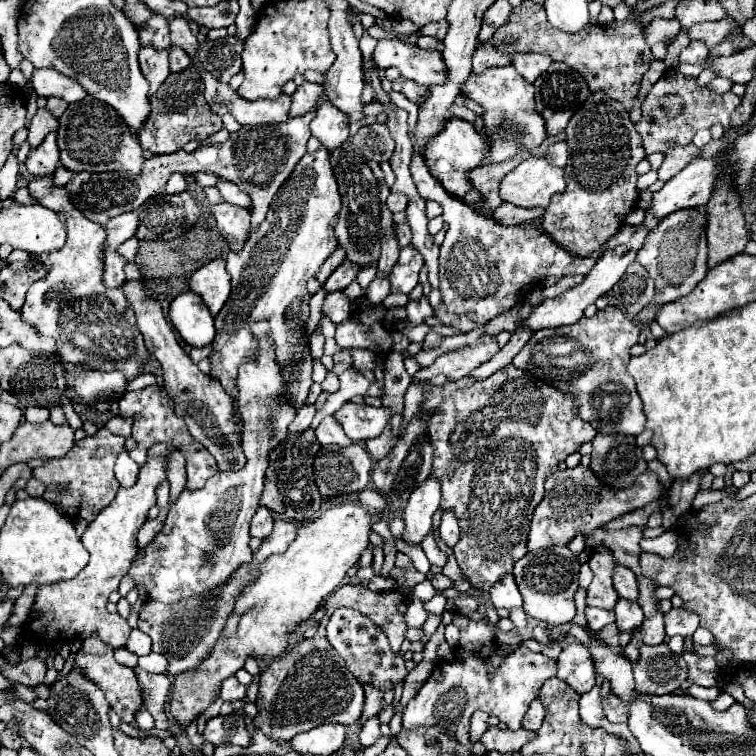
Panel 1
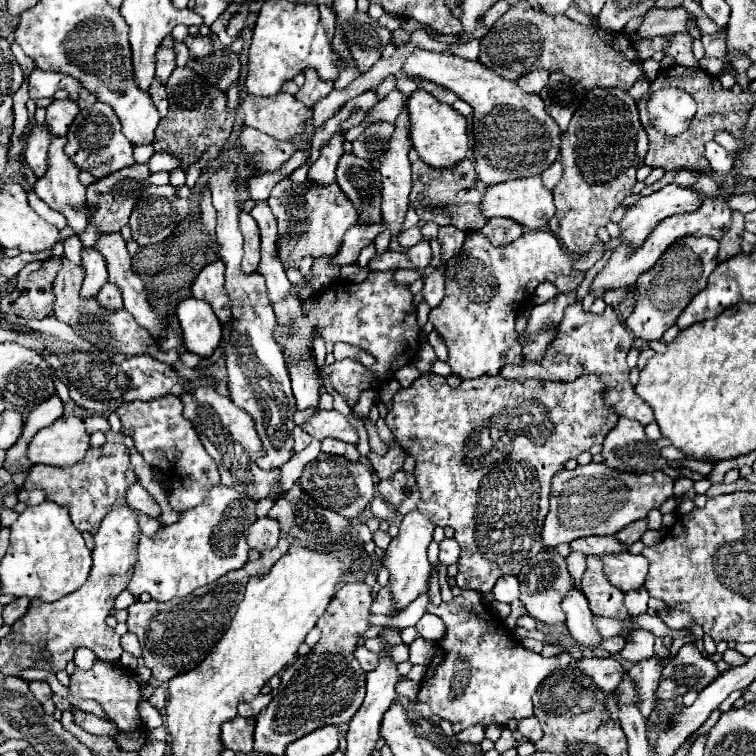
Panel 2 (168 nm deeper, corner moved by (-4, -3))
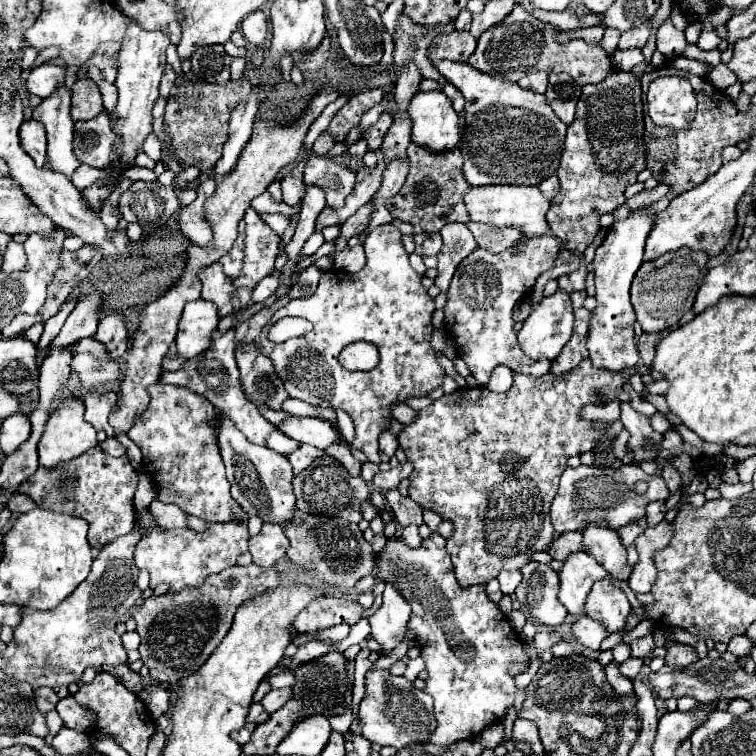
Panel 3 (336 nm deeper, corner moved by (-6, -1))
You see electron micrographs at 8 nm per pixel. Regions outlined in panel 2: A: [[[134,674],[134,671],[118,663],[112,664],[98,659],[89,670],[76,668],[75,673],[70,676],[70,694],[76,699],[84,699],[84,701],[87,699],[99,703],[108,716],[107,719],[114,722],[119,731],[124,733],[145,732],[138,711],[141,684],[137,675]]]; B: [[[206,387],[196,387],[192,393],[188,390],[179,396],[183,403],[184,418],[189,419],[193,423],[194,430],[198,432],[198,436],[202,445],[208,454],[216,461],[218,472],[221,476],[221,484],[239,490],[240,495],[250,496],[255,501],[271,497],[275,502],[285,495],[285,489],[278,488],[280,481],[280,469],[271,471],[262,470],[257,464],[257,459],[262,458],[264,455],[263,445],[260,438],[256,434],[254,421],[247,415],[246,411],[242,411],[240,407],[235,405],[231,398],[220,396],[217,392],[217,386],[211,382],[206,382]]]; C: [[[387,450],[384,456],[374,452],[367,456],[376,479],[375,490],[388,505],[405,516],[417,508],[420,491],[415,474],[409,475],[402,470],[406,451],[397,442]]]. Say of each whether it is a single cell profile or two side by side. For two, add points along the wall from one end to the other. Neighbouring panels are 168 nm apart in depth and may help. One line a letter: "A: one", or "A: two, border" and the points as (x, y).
A: one
B: one
C: two, border (401, 470), (397, 470), (387, 479), (376, 481)

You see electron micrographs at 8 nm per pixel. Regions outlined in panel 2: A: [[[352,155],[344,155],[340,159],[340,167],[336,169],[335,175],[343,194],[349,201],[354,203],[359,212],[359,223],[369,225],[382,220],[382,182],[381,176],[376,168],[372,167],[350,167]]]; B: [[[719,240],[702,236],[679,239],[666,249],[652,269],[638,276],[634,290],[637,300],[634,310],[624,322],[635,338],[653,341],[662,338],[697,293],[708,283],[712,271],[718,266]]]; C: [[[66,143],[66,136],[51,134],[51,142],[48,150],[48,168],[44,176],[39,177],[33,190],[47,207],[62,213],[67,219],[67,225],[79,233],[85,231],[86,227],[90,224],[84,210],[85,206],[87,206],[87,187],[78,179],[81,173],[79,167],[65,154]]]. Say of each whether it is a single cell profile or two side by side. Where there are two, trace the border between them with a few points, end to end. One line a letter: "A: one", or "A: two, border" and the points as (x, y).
A: one
B: one
C: one

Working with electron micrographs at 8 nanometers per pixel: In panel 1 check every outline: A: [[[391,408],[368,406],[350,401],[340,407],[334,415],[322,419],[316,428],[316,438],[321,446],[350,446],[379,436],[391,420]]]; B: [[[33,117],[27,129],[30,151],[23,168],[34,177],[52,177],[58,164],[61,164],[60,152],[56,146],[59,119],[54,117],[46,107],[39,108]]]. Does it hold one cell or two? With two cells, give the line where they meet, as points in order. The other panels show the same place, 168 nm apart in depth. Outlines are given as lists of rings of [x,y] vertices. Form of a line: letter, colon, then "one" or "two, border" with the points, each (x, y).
A: two, border (334, 415), (342, 430), (353, 442)
B: two, border (56, 131), (52, 130), (35, 148), (30, 150)

